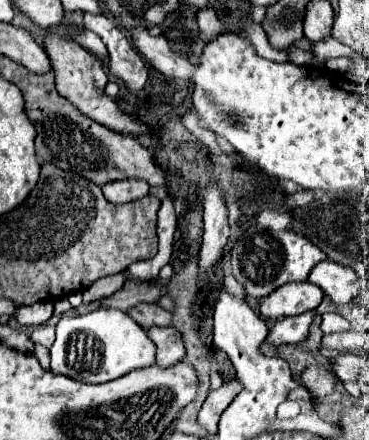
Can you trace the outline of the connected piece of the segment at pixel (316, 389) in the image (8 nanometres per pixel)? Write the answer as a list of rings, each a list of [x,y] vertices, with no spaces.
[[[308,367],[302,375],[302,381],[314,397],[322,397],[334,391],[334,373],[326,371],[324,367]]]

